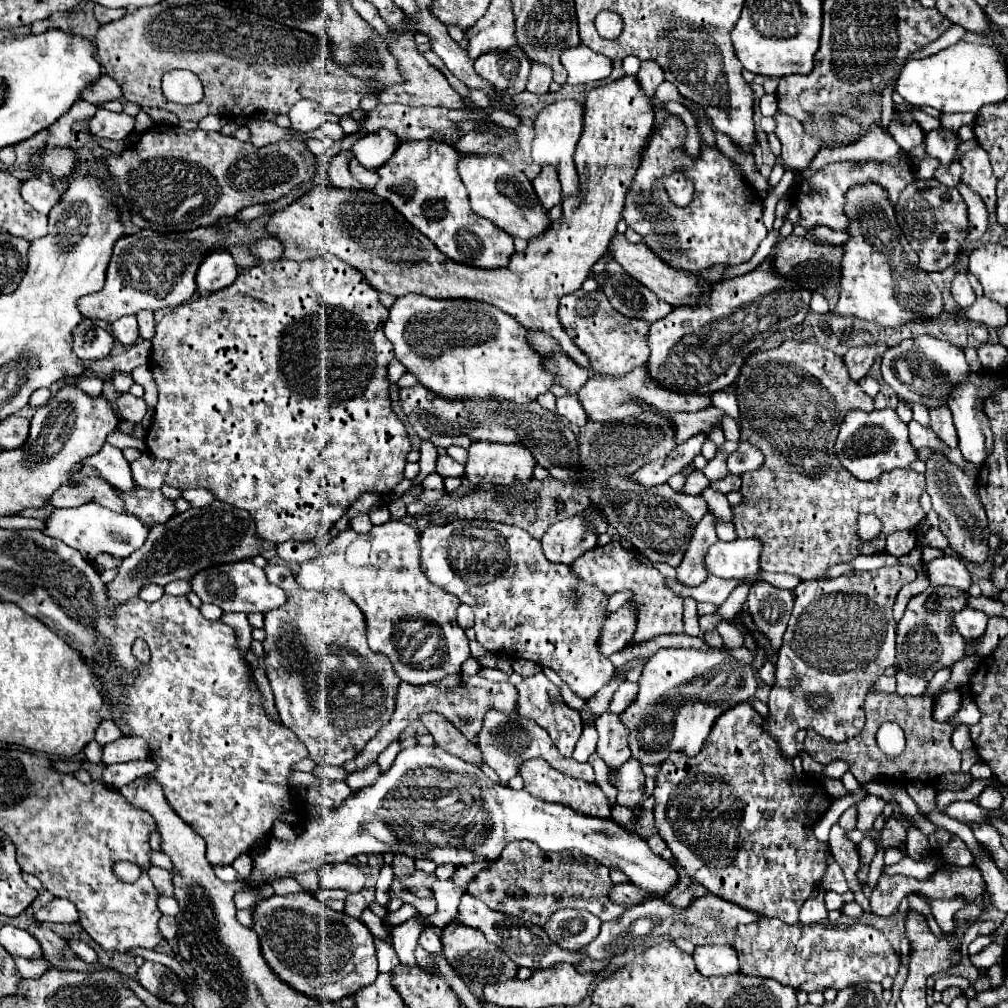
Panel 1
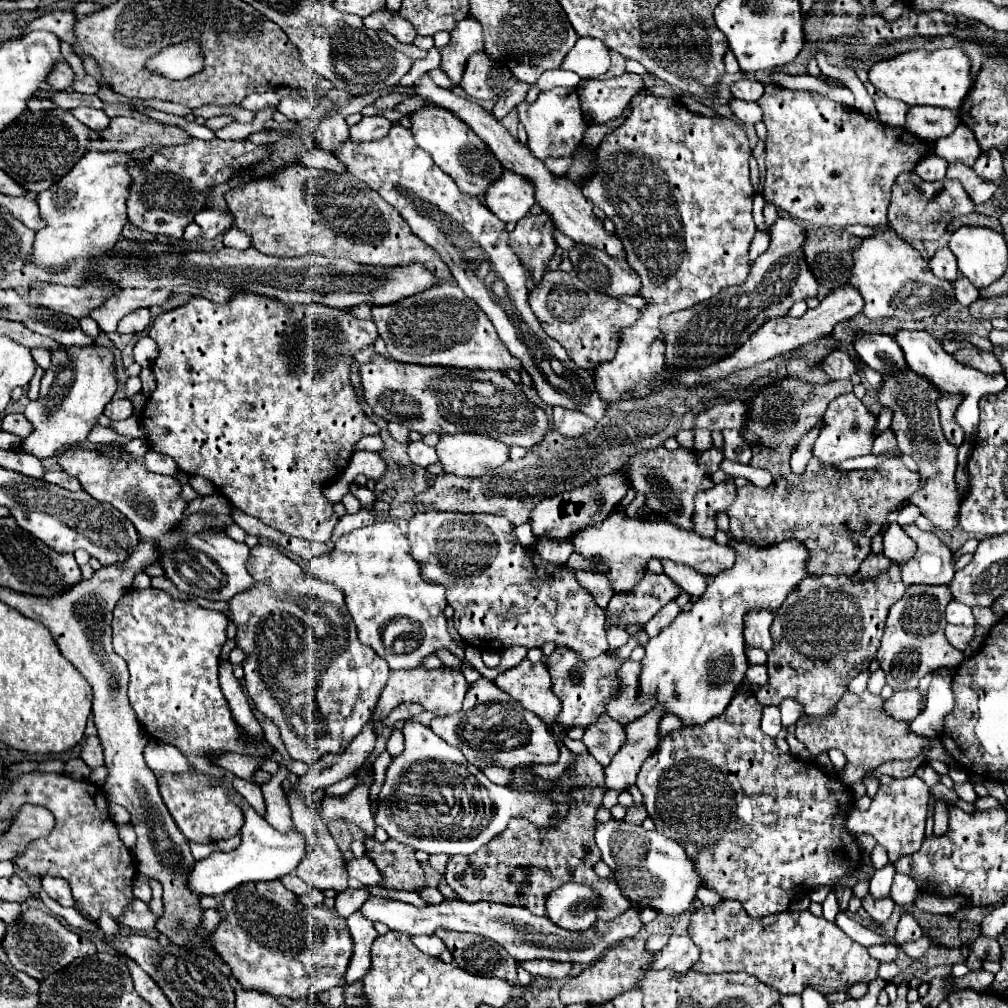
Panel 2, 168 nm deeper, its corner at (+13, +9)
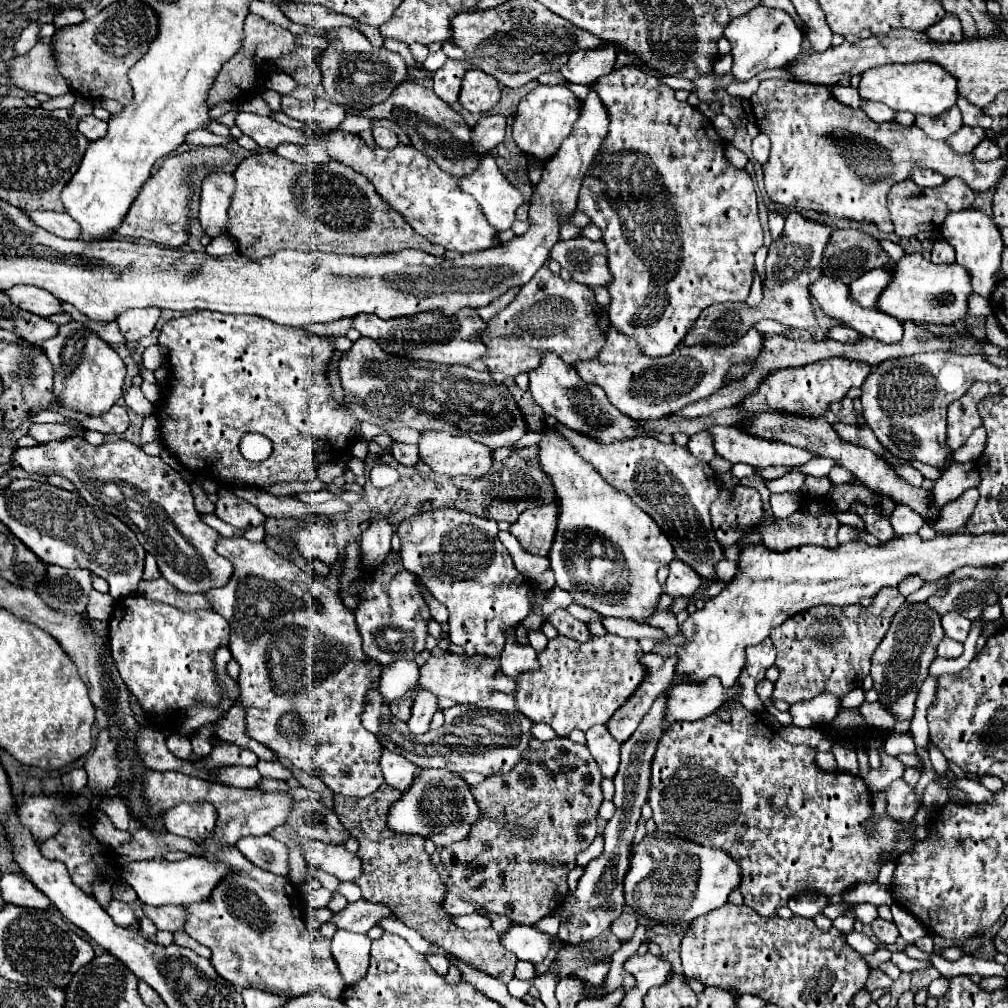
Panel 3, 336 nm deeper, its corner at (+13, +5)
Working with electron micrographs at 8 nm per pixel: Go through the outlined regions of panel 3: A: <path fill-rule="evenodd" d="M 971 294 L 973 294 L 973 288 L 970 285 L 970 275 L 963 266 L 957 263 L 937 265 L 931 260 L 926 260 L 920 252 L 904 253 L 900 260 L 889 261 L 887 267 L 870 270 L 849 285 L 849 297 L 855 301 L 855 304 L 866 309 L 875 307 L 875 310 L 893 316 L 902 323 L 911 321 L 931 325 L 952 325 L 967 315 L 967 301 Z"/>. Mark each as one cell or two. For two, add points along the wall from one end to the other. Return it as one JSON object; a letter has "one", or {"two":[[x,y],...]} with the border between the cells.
{"A":{"two":[[887,267],[893,273],[890,281],[875,300],[875,306]]}}

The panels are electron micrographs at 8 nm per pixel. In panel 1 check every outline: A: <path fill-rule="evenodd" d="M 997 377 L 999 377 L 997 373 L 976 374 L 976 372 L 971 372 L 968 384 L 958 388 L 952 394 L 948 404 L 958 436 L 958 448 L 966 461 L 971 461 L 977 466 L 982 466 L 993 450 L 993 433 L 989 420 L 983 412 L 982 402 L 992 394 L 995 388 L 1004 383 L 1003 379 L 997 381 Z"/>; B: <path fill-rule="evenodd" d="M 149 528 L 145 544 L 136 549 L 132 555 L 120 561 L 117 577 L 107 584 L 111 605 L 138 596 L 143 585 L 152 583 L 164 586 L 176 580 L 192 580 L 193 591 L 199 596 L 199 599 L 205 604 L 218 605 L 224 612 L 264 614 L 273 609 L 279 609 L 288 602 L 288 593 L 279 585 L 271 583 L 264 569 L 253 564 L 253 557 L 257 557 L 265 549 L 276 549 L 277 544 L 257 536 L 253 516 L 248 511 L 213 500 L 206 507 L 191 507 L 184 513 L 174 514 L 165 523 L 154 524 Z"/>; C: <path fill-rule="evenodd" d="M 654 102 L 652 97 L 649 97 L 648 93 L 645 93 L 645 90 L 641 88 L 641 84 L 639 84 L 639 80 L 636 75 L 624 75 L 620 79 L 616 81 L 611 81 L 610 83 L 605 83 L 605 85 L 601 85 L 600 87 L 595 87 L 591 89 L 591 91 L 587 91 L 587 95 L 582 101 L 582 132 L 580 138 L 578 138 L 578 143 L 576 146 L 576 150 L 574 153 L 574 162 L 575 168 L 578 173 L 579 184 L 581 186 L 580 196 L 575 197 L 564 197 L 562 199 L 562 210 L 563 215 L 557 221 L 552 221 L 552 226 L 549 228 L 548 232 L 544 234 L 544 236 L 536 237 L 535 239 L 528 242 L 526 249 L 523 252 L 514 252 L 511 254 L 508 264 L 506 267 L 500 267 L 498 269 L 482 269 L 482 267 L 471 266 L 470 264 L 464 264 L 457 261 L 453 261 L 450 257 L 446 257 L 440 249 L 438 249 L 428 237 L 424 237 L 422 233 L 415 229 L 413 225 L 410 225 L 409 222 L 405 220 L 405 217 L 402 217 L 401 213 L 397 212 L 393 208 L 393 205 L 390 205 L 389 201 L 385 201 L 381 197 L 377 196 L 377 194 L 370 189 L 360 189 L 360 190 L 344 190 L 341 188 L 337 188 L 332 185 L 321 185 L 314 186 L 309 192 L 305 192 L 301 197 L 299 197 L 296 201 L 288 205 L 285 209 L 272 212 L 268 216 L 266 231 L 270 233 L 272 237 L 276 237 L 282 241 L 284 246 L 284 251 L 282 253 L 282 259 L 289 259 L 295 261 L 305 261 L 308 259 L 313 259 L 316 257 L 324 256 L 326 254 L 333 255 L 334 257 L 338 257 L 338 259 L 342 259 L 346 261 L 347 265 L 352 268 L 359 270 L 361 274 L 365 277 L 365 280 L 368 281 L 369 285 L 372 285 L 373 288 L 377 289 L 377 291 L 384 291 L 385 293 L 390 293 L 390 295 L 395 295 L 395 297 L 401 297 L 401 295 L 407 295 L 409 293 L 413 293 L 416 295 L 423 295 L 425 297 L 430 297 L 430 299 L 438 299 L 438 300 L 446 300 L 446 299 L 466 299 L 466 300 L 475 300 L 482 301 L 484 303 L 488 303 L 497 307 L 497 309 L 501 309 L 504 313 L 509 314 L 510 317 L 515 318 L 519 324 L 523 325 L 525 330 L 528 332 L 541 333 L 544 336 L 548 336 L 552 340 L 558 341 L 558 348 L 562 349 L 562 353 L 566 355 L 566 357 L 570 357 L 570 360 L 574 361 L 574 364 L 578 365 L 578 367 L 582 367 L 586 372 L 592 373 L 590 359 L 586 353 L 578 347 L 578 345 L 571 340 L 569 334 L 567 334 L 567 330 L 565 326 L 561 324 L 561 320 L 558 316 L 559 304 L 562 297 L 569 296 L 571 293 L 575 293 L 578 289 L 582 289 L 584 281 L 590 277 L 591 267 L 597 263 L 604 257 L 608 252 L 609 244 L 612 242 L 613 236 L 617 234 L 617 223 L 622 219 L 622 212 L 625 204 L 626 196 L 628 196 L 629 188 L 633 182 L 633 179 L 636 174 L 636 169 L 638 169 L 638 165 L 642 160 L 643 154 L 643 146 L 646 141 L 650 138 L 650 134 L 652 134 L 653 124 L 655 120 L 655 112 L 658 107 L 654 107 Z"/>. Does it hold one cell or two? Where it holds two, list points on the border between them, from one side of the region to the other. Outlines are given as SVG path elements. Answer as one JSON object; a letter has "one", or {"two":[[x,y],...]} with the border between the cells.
{"A":"one","B":{"two":[[251,560],[238,560],[235,563],[223,563],[208,567],[199,571],[192,579]]},"C":"one"}

